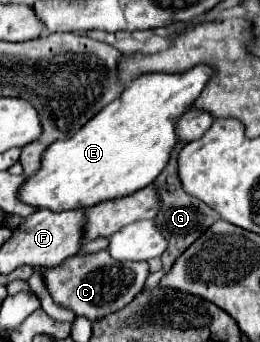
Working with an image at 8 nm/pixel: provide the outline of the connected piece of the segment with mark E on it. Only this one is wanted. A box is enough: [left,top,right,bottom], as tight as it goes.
[18,65,212,213]

